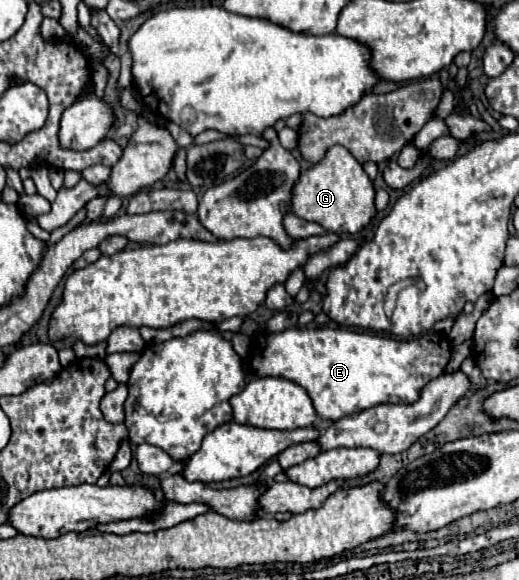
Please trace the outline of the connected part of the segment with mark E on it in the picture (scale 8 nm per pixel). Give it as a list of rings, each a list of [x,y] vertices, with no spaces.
[[[295,327],[295,329],[287,329],[287,331],[281,331],[281,333],[265,333],[265,335],[257,335],[253,339],[253,345],[251,345],[251,369],[253,373],[257,371],[259,377],[283,377],[283,379],[289,379],[289,381],[295,381],[297,385],[301,385],[311,401],[313,401],[313,407],[317,411],[317,415],[321,419],[331,419],[331,421],[339,421],[347,415],[353,415],[353,413],[361,413],[373,405],[381,405],[381,403],[415,403],[419,397],[421,397],[421,389],[433,381],[435,377],[443,375],[445,373],[445,367],[451,359],[451,341],[449,337],[445,335],[439,335],[439,333],[427,333],[423,335],[421,339],[417,341],[395,341],[391,337],[381,337],[381,335],[371,335],[371,333],[353,333],[349,329],[329,329],[329,327],[323,327],[323,329],[303,329],[303,327]]]

